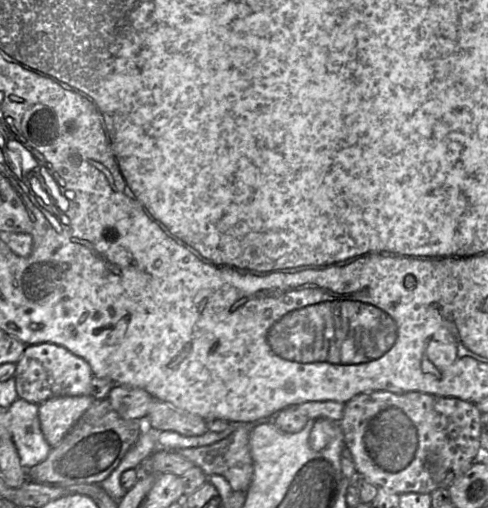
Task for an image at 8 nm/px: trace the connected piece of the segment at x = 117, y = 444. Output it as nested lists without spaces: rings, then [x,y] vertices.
[[[107,399],[94,400],[47,458],[28,470],[28,480],[59,487],[100,484],[134,446],[140,431],[139,420],[122,418]]]

